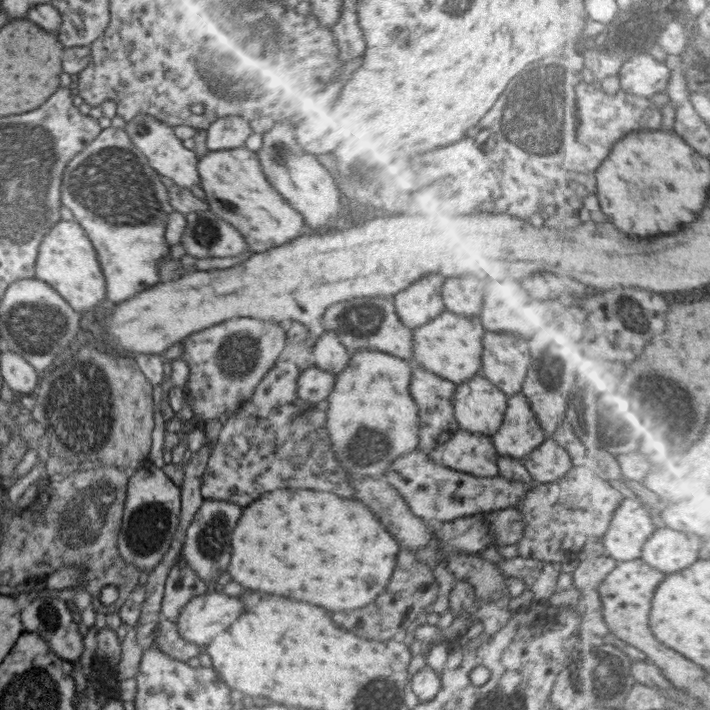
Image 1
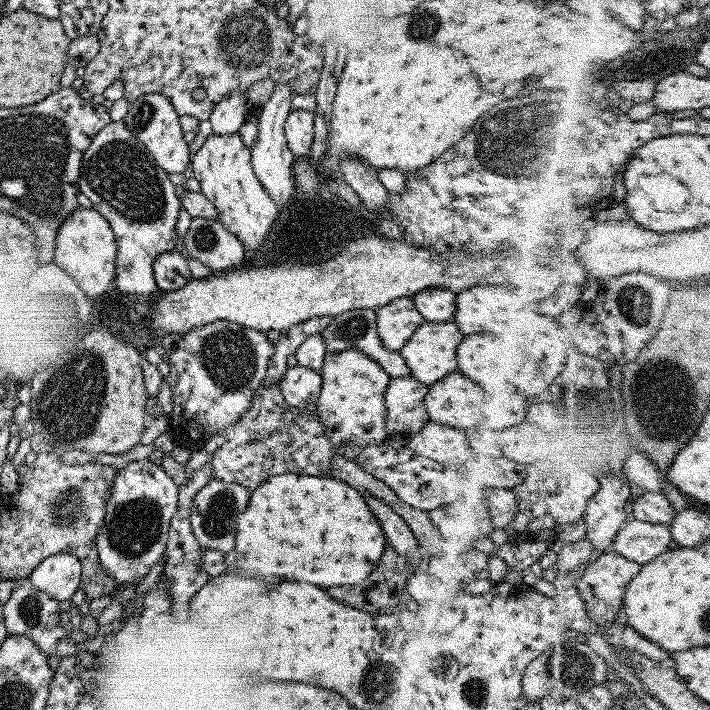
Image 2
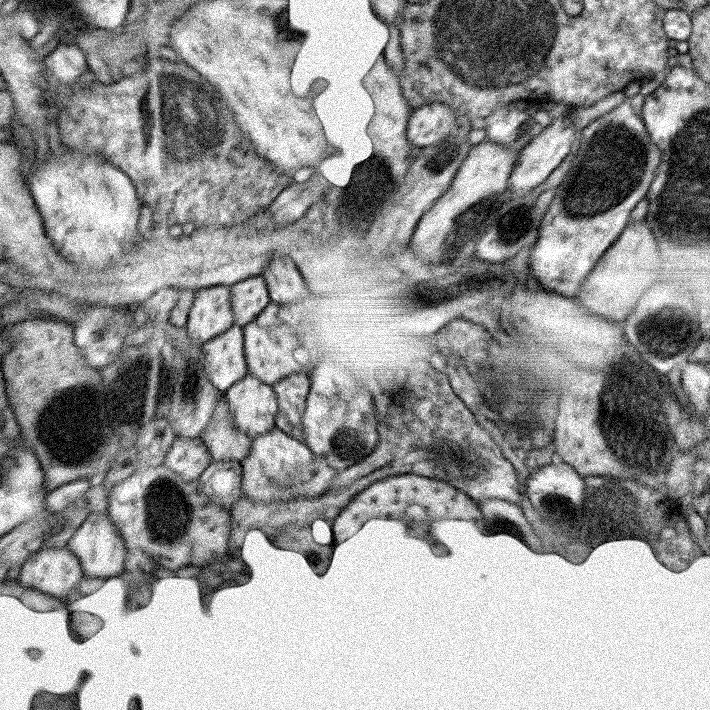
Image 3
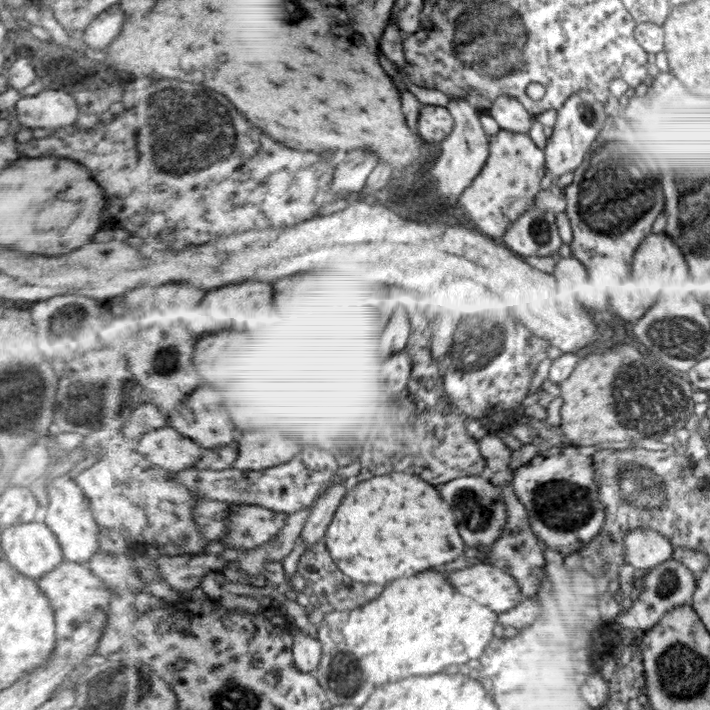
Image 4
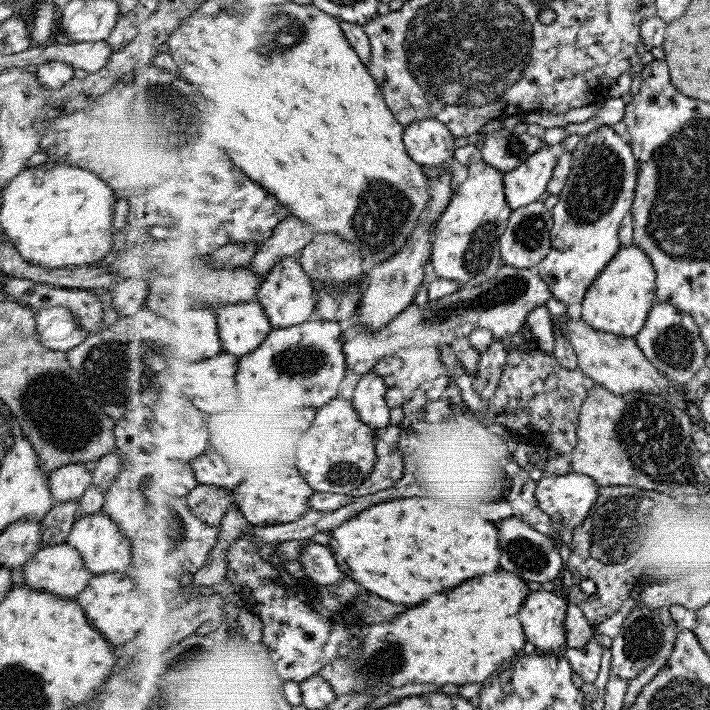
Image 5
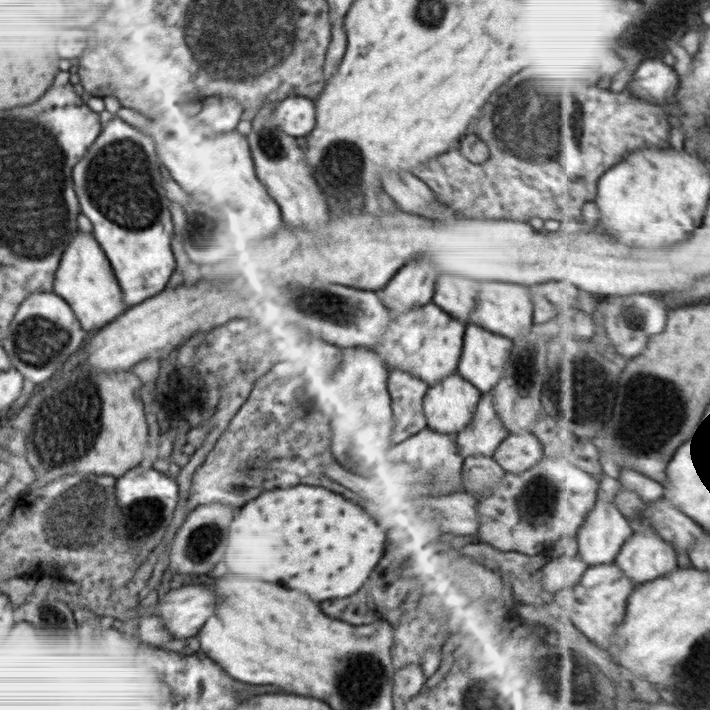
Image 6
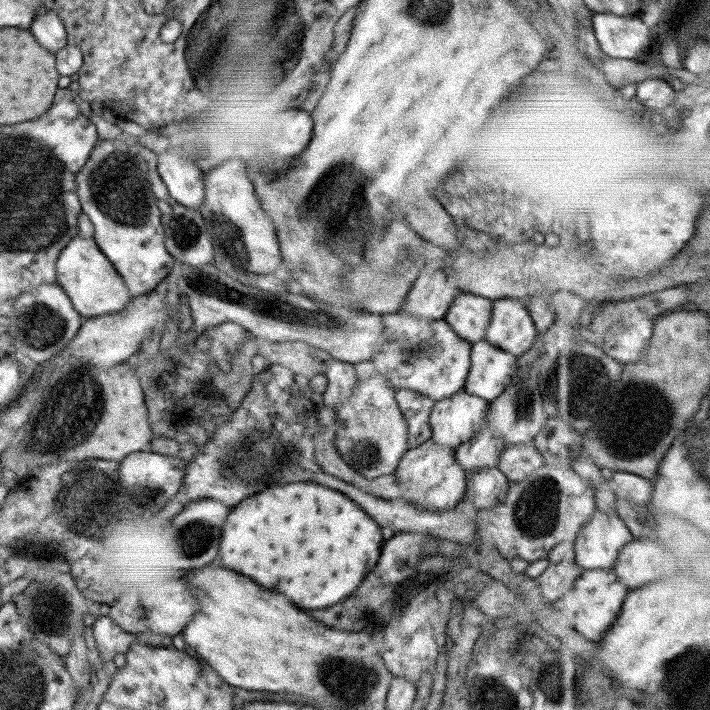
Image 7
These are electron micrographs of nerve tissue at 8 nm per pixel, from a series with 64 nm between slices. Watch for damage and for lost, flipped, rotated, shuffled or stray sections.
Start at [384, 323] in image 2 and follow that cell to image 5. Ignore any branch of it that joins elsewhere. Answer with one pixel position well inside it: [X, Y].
[288, 296]

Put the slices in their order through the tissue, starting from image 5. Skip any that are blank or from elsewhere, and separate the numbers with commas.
5, 7, 3, 6, 1, 4, 2

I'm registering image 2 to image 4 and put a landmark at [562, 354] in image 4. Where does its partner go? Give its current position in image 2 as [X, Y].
[153, 353]

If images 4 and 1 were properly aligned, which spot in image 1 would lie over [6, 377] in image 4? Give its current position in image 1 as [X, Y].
[670, 384]

